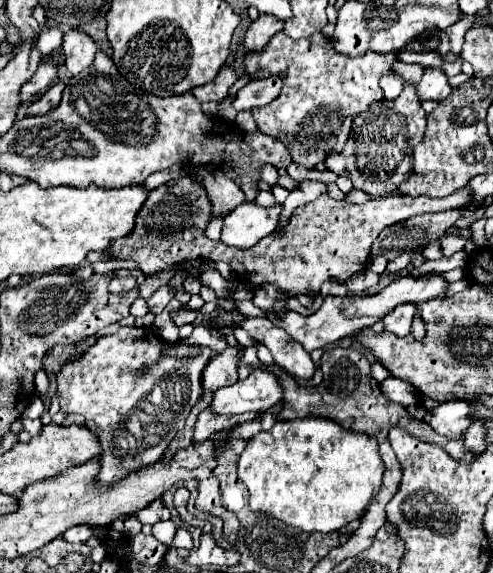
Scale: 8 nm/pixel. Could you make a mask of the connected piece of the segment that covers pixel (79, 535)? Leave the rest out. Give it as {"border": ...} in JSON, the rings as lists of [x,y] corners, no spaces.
{"border":[[[78,527],[78,529],[68,529],[64,535],[62,535],[64,541],[68,543],[84,543],[90,539],[90,527]]]}

